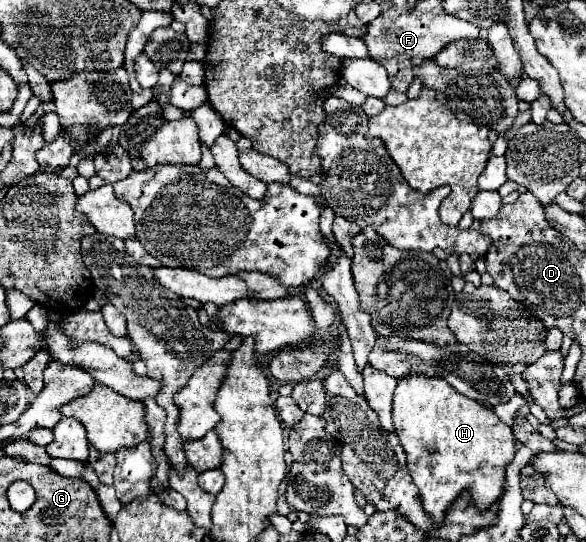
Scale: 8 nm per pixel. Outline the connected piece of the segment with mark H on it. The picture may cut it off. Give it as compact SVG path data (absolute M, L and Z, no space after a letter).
M412 374L398 380L392 400L392 420L408 458L408 472L420 490L424 512L432 518L434 526L442 526L448 506L464 490L470 490L472 502L478 510L488 510L492 504L500 502L506 488L506 468L514 460L516 440L512 428L500 422L492 408L458 394L454 388L450 388L450 384L442 382L442 378Z

